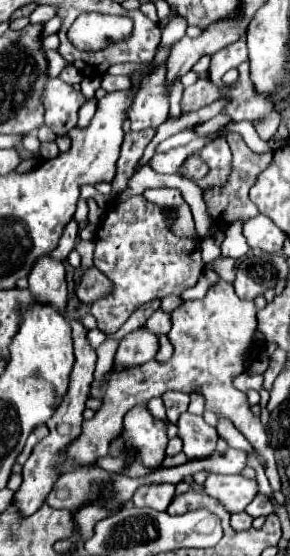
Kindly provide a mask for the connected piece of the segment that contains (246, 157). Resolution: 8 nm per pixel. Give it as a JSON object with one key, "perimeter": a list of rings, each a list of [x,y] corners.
{"perimeter":[[[226,133],[224,135],[226,141],[230,143],[230,149],[232,149],[232,157],[234,157],[234,165],[232,165],[232,171],[230,171],[230,177],[226,181],[226,185],[218,185],[214,189],[206,189],[204,191],[204,203],[206,203],[206,211],[210,215],[210,219],[216,223],[216,227],[224,227],[224,225],[230,225],[230,223],[236,223],[236,221],[248,221],[250,217],[256,217],[258,215],[258,209],[256,205],[248,199],[248,189],[254,185],[256,181],[256,175],[266,169],[266,165],[272,161],[272,153],[264,153],[264,155],[256,155],[252,153],[244,139],[238,135],[238,133]]]}

